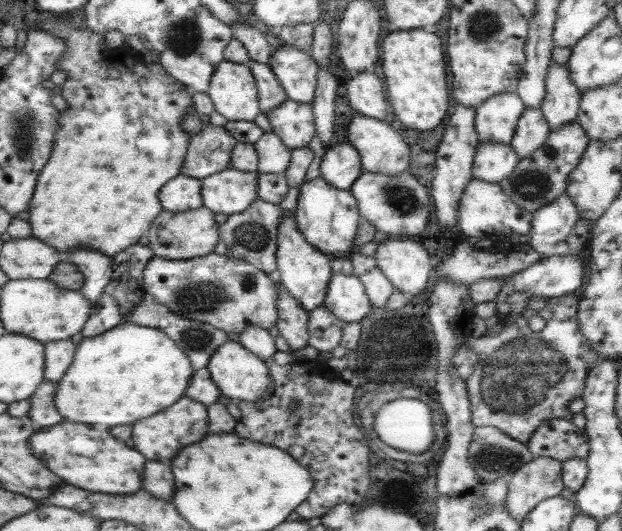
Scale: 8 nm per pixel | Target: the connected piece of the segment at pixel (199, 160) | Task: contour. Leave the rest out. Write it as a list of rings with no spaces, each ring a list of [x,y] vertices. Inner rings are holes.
[[[209,123],[191,136],[184,165],[180,174],[203,179],[210,174],[231,167],[236,139],[222,126]]]

